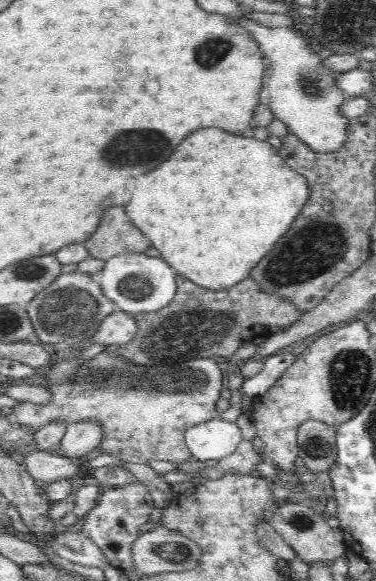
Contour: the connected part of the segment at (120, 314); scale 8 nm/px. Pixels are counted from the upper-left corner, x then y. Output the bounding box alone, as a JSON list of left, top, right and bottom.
[93,311,136,345]

